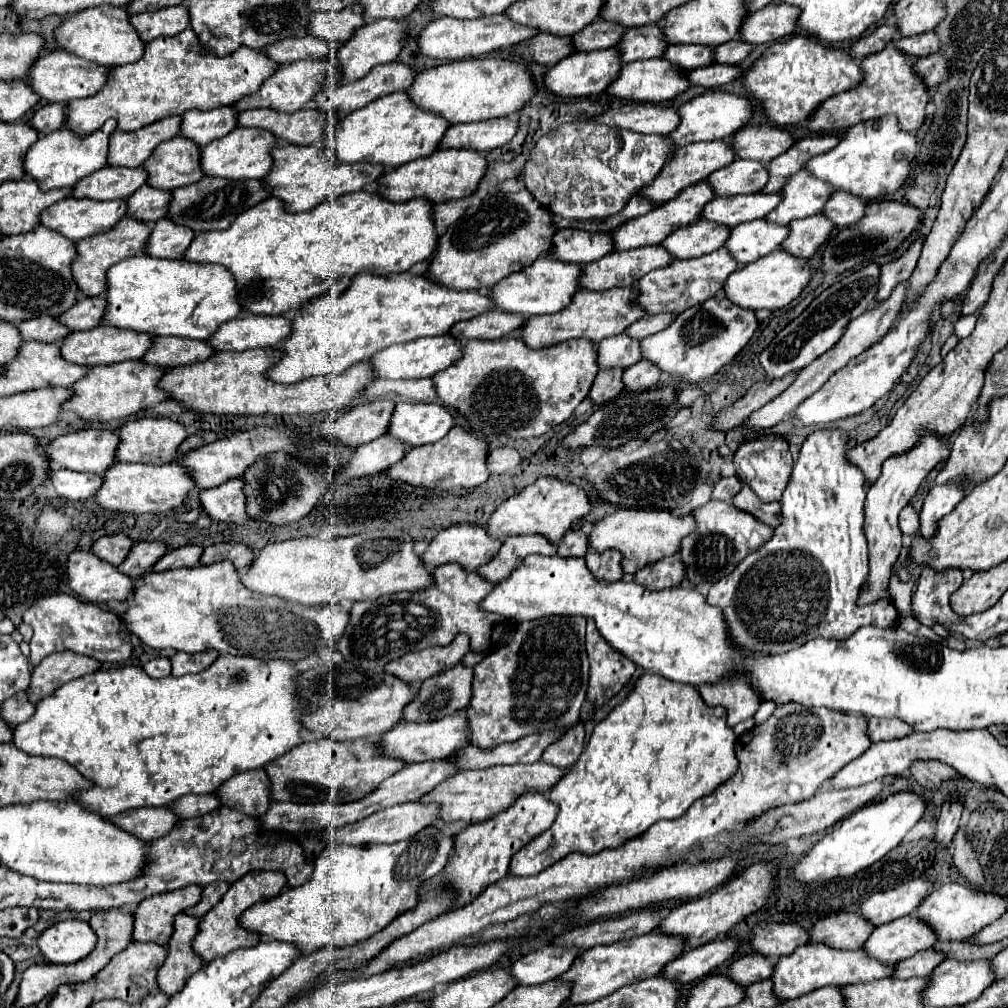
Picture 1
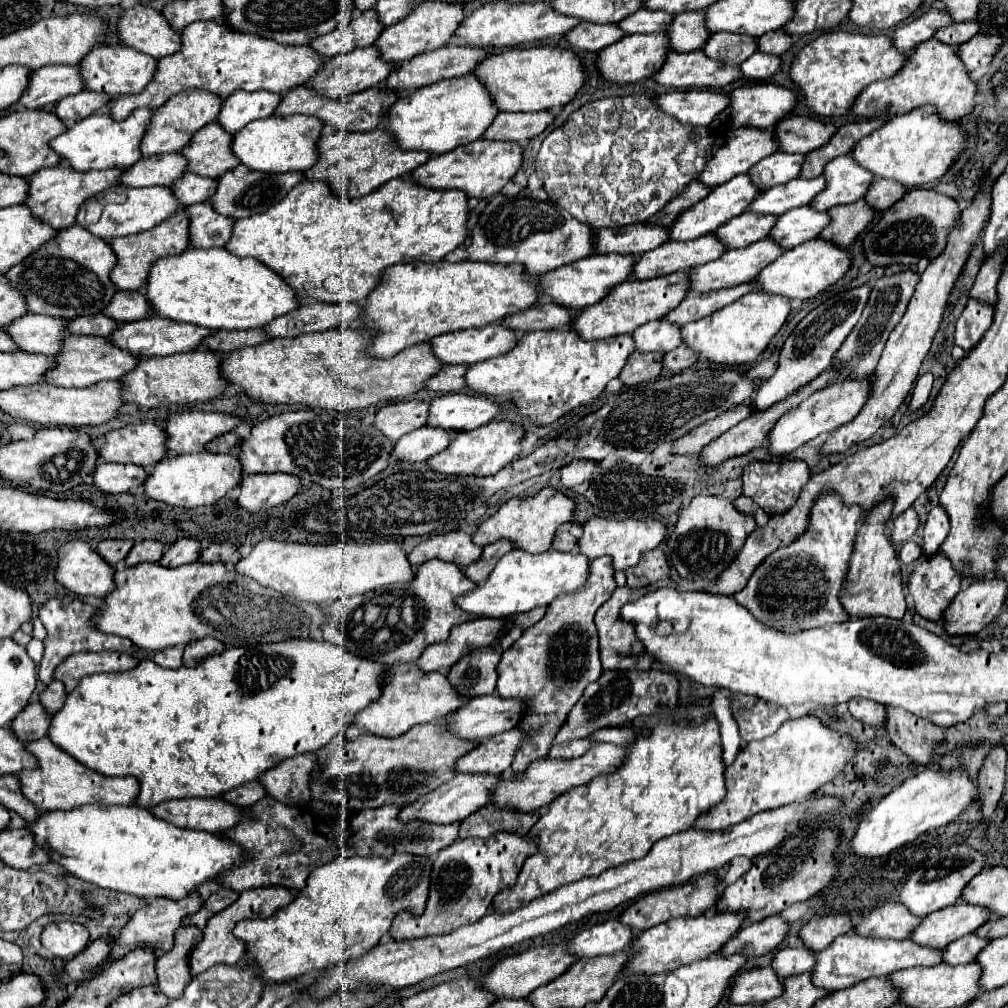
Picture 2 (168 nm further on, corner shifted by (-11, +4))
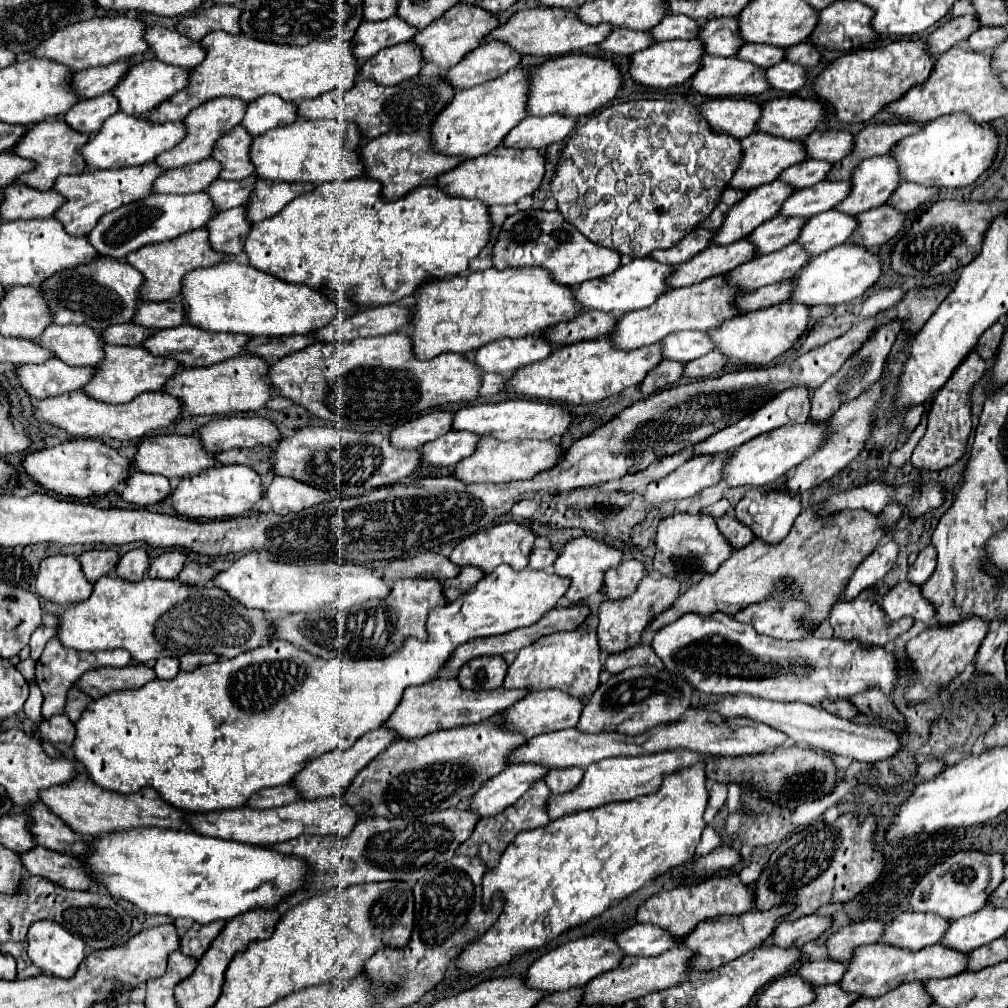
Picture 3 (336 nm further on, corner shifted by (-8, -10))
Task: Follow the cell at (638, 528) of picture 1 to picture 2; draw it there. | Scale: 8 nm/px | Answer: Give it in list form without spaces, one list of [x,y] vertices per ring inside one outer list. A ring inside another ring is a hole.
[[[592,518],[582,526],[582,536],[578,538],[578,550],[584,554],[590,562],[600,558],[600,556],[610,556],[612,558],[612,568],[614,570],[626,570],[634,566],[640,560],[640,554],[644,550],[656,548],[664,536],[666,536],[666,526],[658,520],[606,520],[606,518]]]

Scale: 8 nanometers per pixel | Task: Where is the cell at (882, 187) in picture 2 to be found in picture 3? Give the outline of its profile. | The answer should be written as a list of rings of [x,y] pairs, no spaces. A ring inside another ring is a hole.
[[[901,182],[897,186],[897,192],[893,192],[889,204],[893,204],[893,208],[897,208],[899,212],[909,214],[909,212],[917,210],[921,204],[929,202],[937,192],[939,192],[939,188],[925,188],[919,184]]]

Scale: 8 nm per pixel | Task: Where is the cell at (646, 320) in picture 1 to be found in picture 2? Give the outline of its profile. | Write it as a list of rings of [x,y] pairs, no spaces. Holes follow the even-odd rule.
[[[744,282],[740,286],[732,286],[732,288],[722,288],[722,290],[716,290],[716,292],[708,292],[708,294],[688,294],[684,298],[684,302],[672,310],[666,320],[672,322],[672,324],[678,324],[678,326],[684,326],[688,322],[694,322],[694,320],[700,320],[732,302],[736,302],[738,298],[742,298],[744,294],[752,292],[756,288],[756,282]]]

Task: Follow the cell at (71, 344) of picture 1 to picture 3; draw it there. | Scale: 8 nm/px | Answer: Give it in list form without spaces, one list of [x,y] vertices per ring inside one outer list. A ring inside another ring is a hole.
[[[181,324],[177,328],[169,328],[169,330],[157,330],[153,332],[153,336],[149,336],[141,346],[149,348],[149,352],[153,352],[153,356],[173,356],[181,362],[181,366],[191,368],[191,366],[211,366],[217,362],[223,362],[231,356],[243,354],[243,346],[247,344],[249,336],[225,336],[225,334],[217,334],[217,332],[205,332],[201,328],[191,328],[187,324]]]

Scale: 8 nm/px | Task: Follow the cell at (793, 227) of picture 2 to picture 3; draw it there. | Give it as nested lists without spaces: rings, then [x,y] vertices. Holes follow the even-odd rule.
[[[829,210],[811,216],[803,224],[801,234],[795,242],[801,244],[811,256],[819,256],[825,250],[843,244],[855,228],[857,228],[857,220],[853,216],[841,214],[837,210]]]

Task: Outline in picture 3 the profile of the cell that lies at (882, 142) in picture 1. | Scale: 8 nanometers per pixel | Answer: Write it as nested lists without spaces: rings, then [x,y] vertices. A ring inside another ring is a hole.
[[[965,114],[941,116],[927,122],[917,134],[907,136],[889,152],[901,168],[901,180],[937,186],[937,188],[961,188],[973,184],[993,162],[997,152],[997,136],[991,126],[973,124]]]

